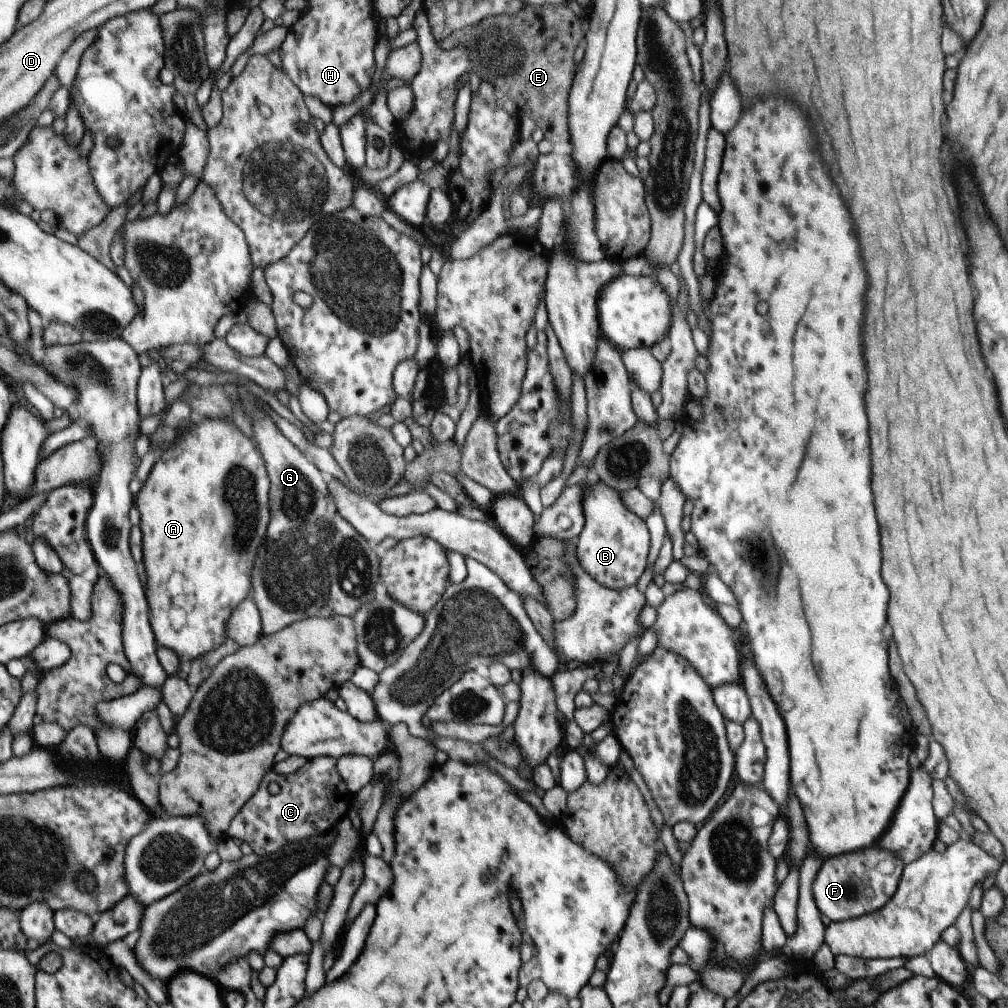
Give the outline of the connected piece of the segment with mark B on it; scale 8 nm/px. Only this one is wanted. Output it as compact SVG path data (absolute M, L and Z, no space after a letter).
M597 481L597 484L585 488L581 494L584 524L575 540L579 566L585 568L593 580L606 588L619 590L634 586L646 568L649 534L645 522L629 512L623 506L619 493L609 490L603 482Z

